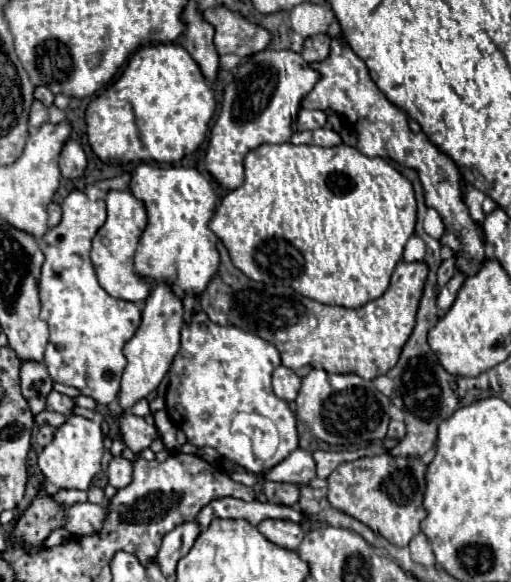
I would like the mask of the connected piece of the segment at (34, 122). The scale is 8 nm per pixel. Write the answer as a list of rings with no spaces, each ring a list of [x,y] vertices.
[[[33,101],[33,107],[31,107],[31,115],[29,115],[29,125],[33,129],[39,129],[39,125],[47,123],[49,115],[47,115],[47,107],[41,103],[41,101]]]

